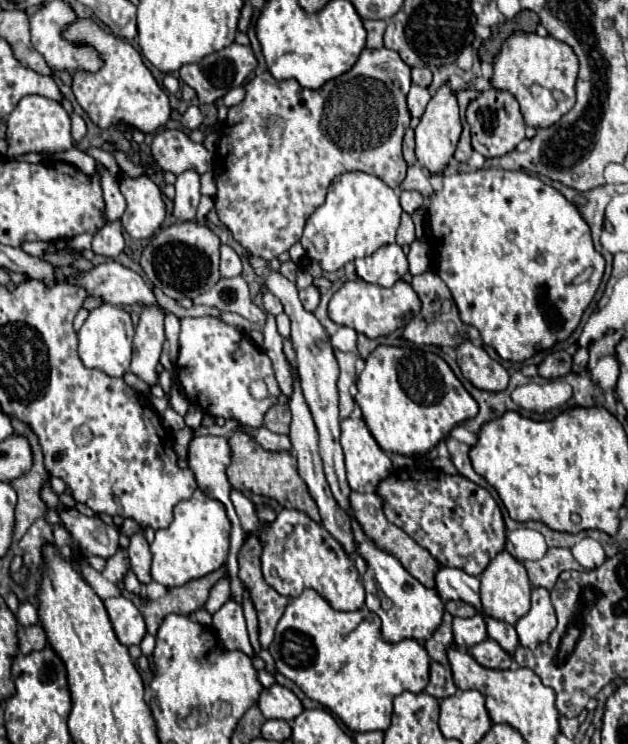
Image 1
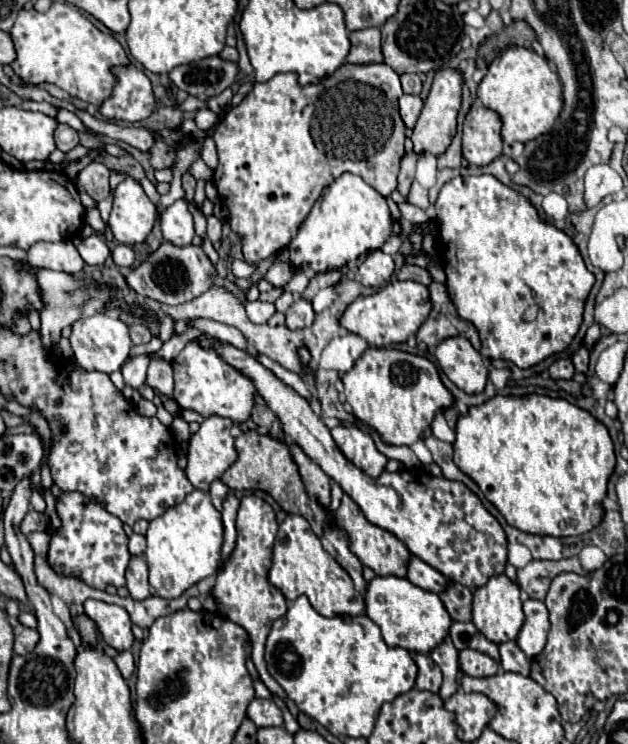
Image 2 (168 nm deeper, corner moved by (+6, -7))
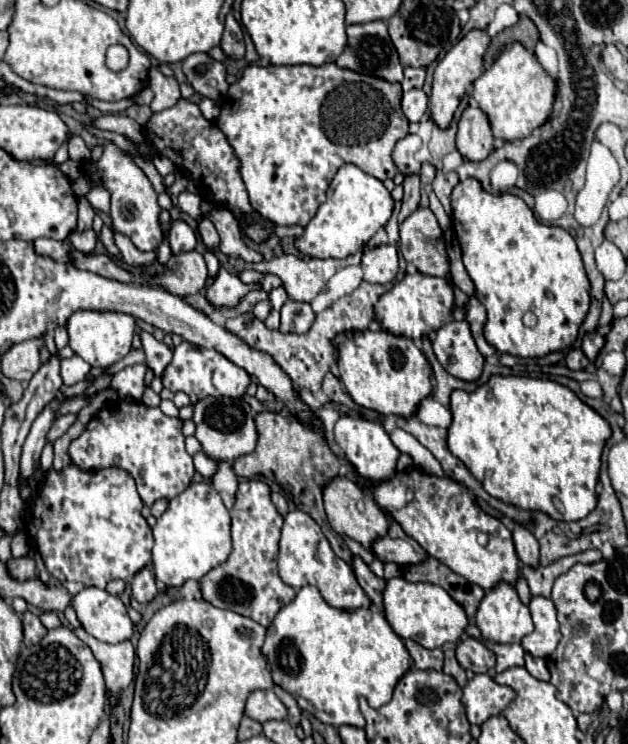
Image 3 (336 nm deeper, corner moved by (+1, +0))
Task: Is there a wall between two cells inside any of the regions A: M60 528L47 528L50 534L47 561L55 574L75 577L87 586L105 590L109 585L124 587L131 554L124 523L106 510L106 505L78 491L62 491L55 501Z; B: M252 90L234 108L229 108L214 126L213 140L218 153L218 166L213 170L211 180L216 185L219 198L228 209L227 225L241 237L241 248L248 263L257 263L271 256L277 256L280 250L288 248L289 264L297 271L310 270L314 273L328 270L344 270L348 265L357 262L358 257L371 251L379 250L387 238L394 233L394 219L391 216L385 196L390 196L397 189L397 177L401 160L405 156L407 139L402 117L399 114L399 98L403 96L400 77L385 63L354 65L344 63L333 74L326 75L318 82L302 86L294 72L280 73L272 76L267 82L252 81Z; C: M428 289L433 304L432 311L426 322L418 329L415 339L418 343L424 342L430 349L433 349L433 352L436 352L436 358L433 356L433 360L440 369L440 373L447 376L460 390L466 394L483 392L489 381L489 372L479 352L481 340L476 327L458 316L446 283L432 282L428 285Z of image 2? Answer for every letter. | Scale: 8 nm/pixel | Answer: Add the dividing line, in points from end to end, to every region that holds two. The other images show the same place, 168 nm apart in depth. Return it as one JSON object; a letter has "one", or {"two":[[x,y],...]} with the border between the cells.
{"A":"one","B":{"two":[[384,196],[359,175],[344,171],[322,191],[287,247]]},"C":{"two":[[433,349],[445,337],[462,335],[478,351]]}}

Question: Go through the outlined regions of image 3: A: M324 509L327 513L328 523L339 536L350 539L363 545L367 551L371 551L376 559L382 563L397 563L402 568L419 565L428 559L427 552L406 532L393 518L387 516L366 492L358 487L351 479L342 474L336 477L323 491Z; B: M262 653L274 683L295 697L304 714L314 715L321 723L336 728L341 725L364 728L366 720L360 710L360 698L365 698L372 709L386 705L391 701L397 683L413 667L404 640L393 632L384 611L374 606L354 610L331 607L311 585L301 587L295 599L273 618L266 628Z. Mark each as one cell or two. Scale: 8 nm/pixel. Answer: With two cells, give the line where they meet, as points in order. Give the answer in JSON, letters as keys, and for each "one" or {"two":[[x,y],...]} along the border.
{"A":{"two":[[388,520],[387,532],[371,545],[372,551]]},"B":"one"}

